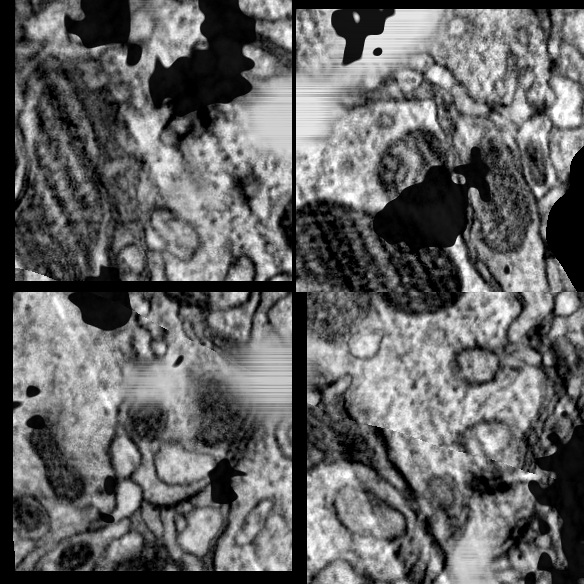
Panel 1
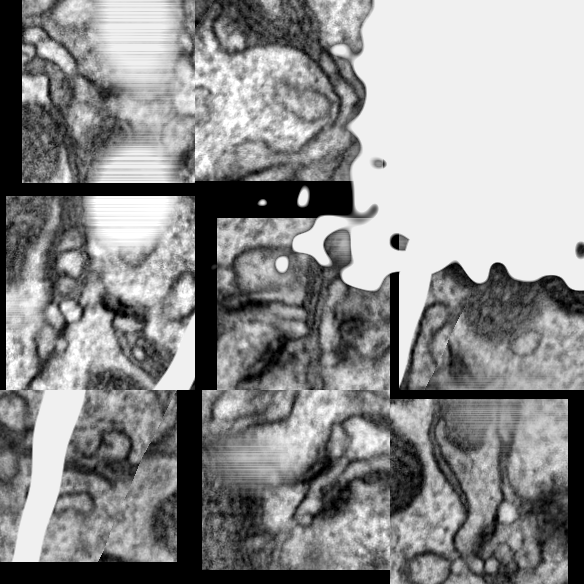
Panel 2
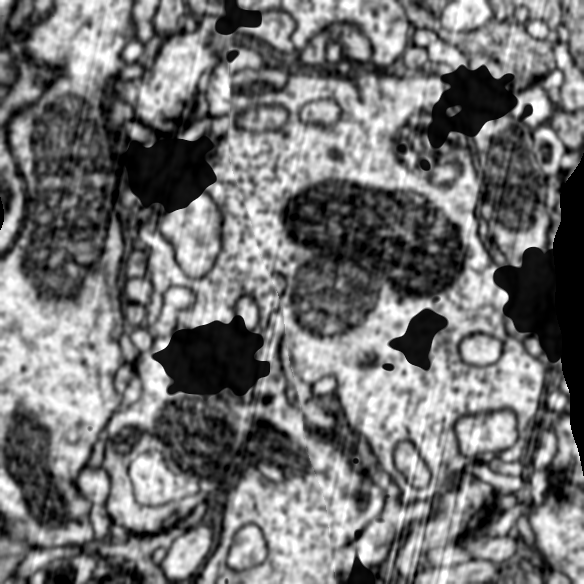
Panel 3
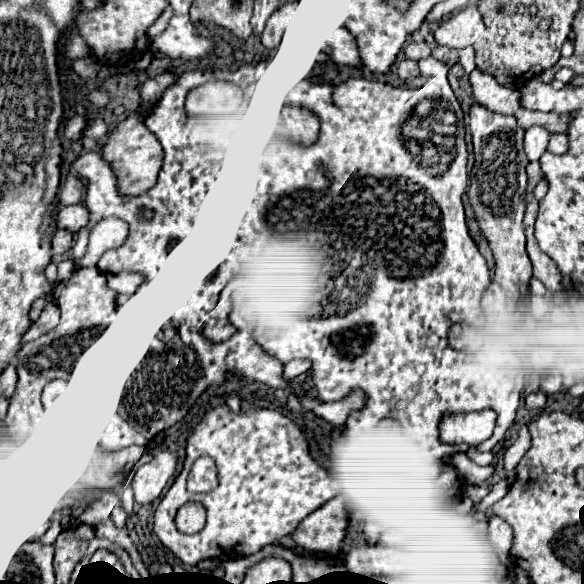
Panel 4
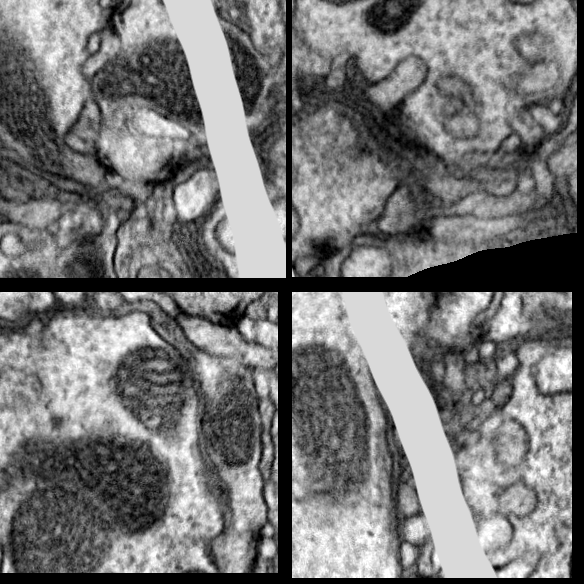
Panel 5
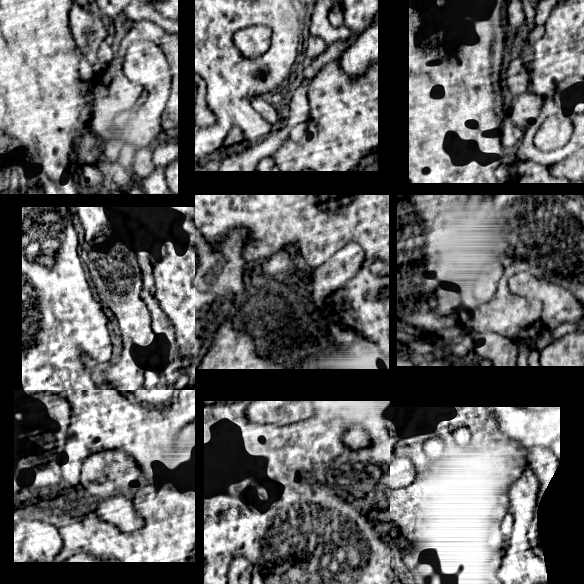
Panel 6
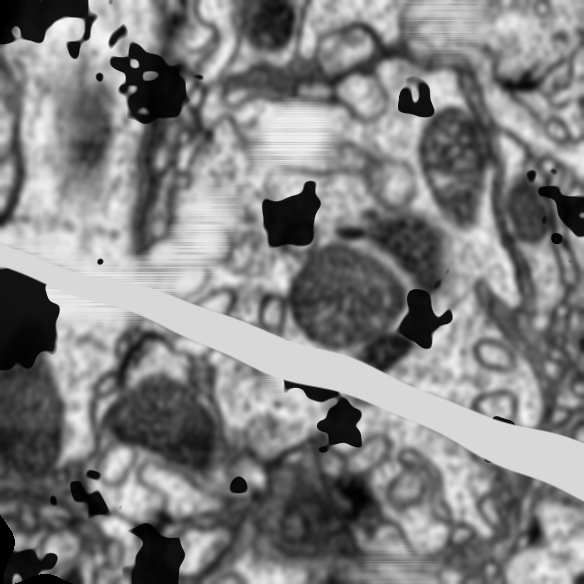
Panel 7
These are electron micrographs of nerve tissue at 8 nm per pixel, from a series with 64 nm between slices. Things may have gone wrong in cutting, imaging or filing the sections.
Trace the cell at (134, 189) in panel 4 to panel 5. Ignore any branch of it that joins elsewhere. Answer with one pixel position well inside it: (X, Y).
(512, 444)

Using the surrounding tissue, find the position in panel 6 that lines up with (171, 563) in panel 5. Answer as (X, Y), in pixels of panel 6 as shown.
(55, 388)

